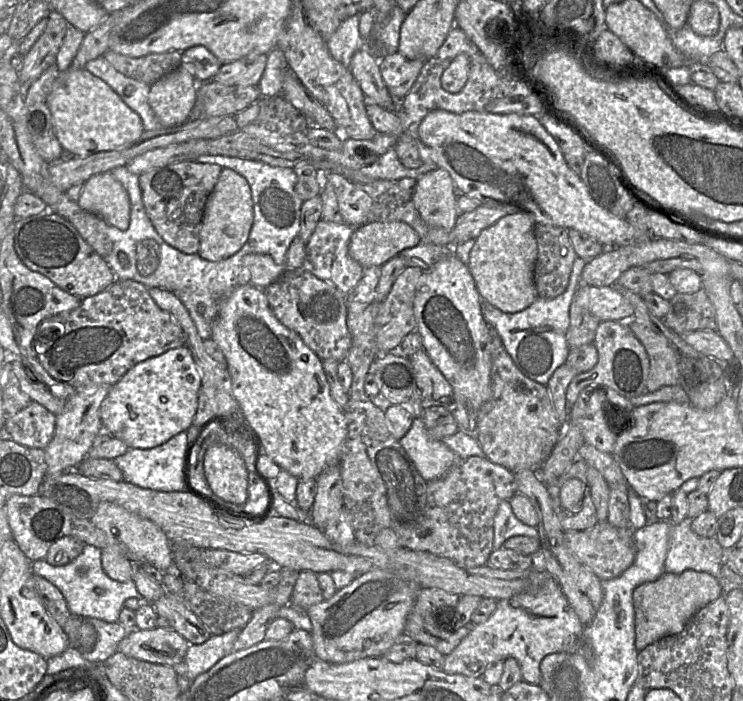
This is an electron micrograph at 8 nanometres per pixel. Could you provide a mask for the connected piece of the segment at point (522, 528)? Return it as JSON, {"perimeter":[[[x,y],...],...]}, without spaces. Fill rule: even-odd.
{"perimeter":[[[504,500],[494,516],[494,549],[503,548],[504,542],[513,536],[539,539],[537,527],[521,522],[513,513],[510,500]]]}

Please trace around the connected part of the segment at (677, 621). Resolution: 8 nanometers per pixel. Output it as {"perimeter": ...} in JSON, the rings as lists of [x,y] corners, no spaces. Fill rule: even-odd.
{"perimeter":[[[704,571],[665,572],[658,579],[645,582],[633,591],[635,646],[638,651],[651,643],[681,632],[693,615],[722,594],[722,584]]]}

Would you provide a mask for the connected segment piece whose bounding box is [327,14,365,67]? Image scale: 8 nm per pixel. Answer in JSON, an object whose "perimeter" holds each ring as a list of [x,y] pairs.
{"perimeter":[[[355,14],[343,19],[327,41],[331,56],[346,67],[350,67],[353,55],[365,46],[359,32],[359,18],[360,14]]]}

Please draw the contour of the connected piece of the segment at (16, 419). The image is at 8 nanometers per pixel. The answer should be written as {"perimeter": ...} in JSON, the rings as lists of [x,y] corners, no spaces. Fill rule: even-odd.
{"perimeter":[[[38,402],[11,417],[7,417],[4,434],[18,444],[45,449],[51,442],[56,429],[57,415]]]}

